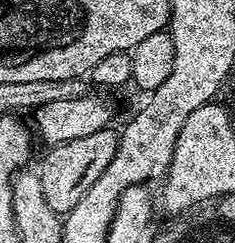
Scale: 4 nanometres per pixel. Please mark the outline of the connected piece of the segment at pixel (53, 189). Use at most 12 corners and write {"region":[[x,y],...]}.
{"region":[[116,129],[46,149],[39,175],[69,214],[115,160]]}

